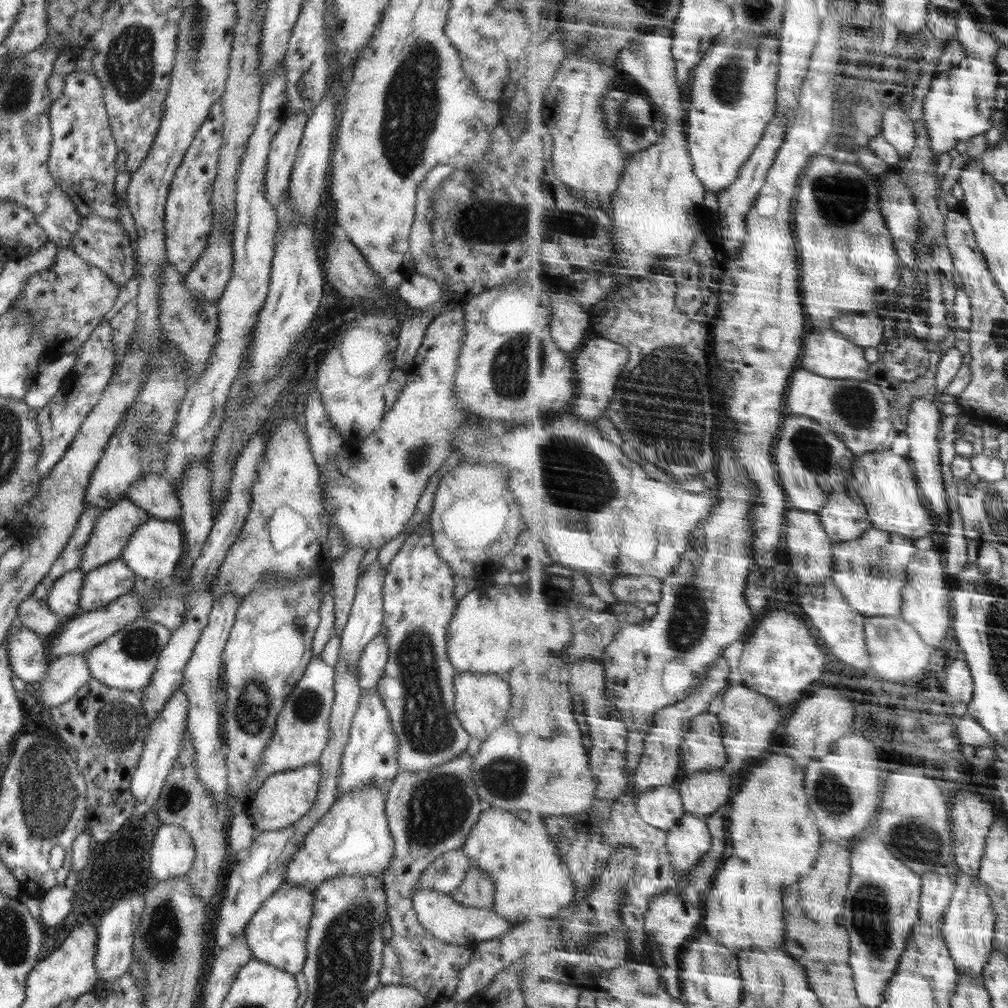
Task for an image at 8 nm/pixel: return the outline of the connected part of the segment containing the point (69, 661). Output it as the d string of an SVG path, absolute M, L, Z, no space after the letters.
M86 652L54 659L49 664L45 679L33 686L37 702L53 709L70 700L77 689L86 685L93 676L87 667L85 656Z

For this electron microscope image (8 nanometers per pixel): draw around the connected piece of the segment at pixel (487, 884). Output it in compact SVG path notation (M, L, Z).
M472 866L460 886L449 892L449 895L464 906L472 908L492 907L494 889L491 878L477 866Z

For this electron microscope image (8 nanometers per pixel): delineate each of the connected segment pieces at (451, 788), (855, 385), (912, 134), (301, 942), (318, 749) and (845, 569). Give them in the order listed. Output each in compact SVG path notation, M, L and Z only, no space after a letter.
M467 752L458 755L454 760L416 772L400 770L393 778L392 786L385 794L385 813L389 831L394 841L395 853L391 865L381 874L385 886L385 905L387 918L392 926L392 937L385 941L380 983L382 985L402 985L414 988L428 1005L453 1000L456 995L460 970L468 965L472 958L472 947L444 942L428 932L418 920L412 908L411 890L417 884L421 874L441 854L463 848L472 827L479 819L484 805L475 789L471 777L473 756Z
M804 368L796 372L793 378L788 395L788 408L792 415L816 419L820 424L836 431L857 455L892 448L900 431L891 417L893 406L886 392L870 379L828 378Z
M895 104L885 113L883 136L899 152L901 159L907 159L916 148L916 128L910 115L902 110L903 106Z
M286 881L271 894L252 915L243 930L245 941L254 958L296 975L306 962L306 939L312 918L313 891Z
M319 656L312 657L303 677L288 695L282 710L278 713L276 728L269 738L262 755L262 764L252 777L251 790L257 792L266 777L283 770L294 770L318 764L322 751L328 742L329 718L333 707L335 670Z
M871 528L862 537L835 544L835 565L832 578L844 590L852 606L867 617L903 614L904 588L908 580L908 567L919 554L916 540L889 530Z

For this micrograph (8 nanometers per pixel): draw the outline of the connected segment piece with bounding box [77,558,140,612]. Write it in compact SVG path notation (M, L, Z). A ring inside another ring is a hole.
M122 560L108 562L85 573L81 586L78 612L98 610L101 606L128 594L140 578Z

